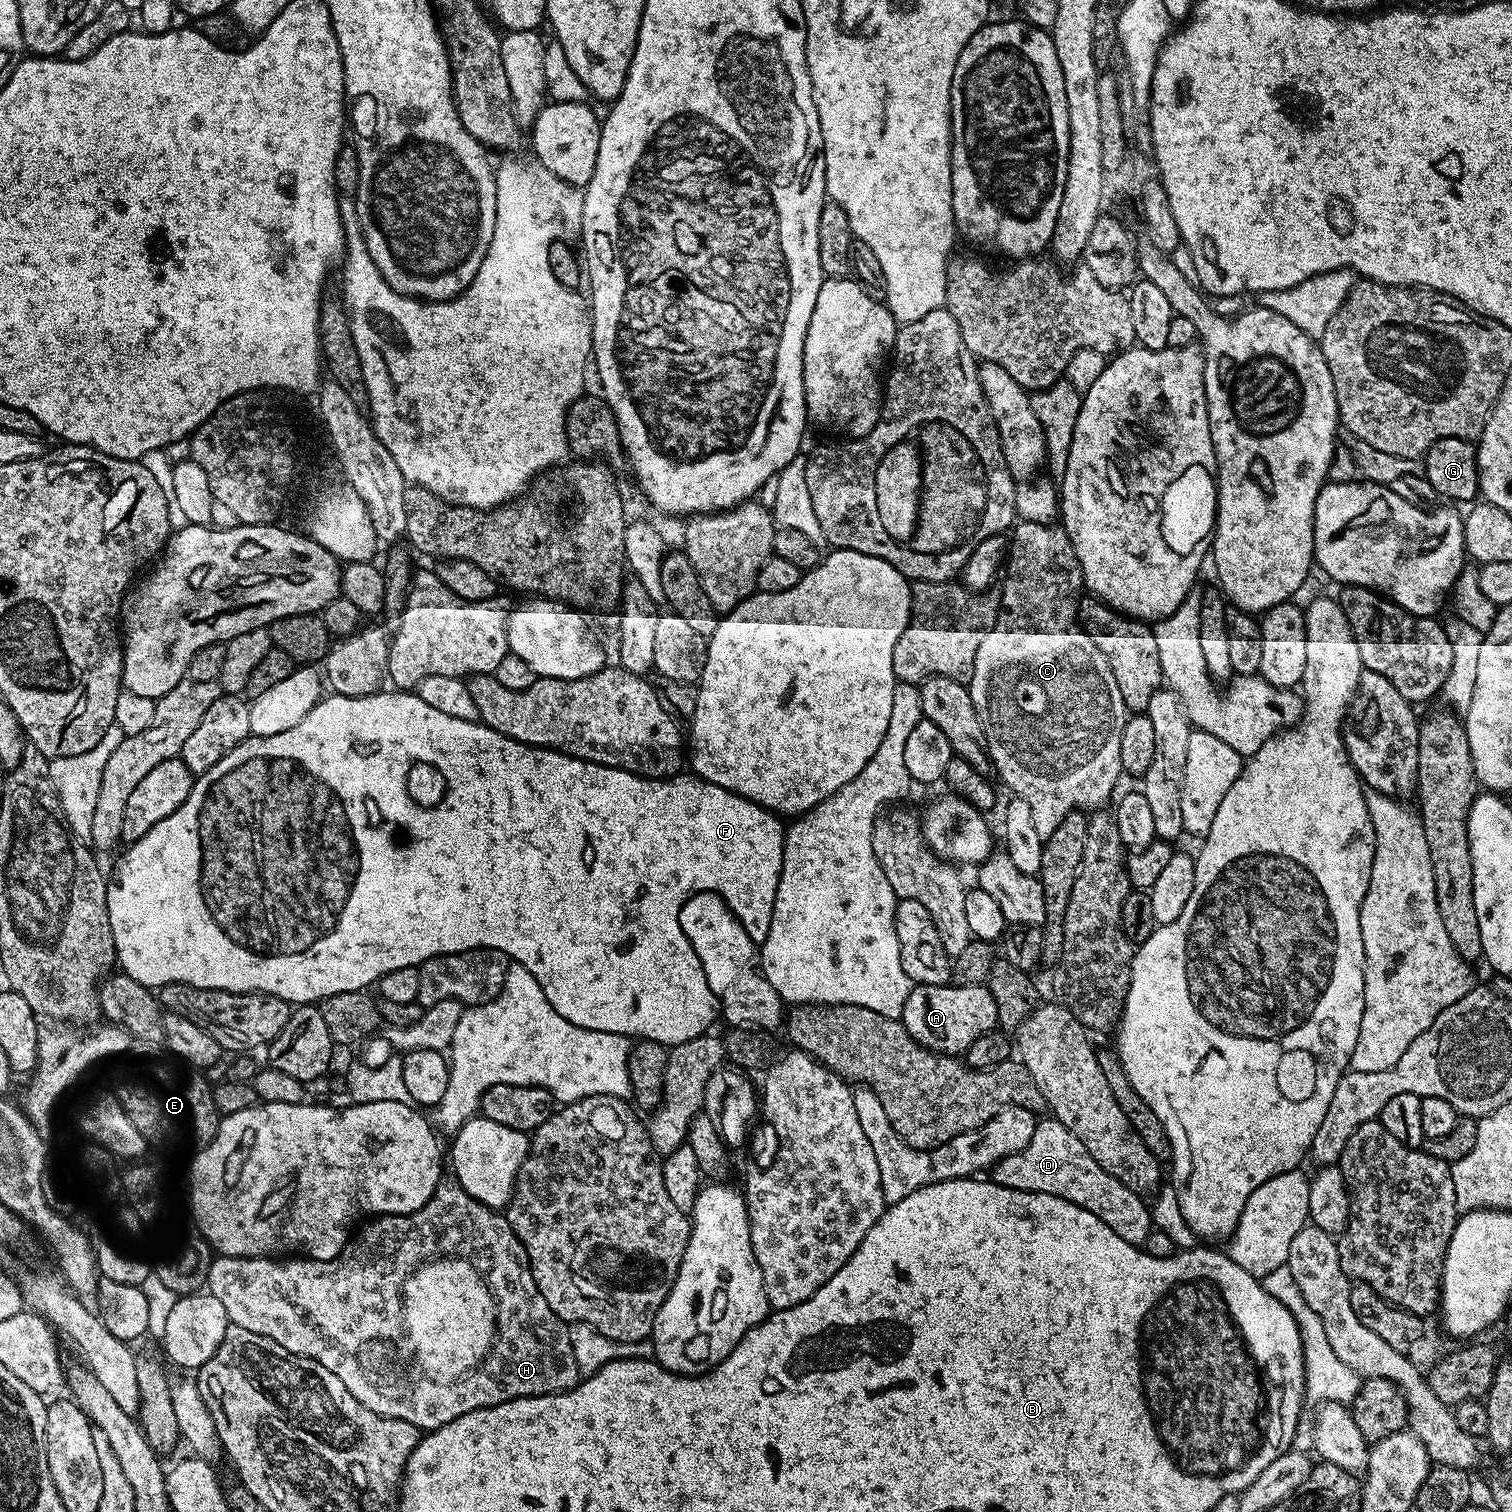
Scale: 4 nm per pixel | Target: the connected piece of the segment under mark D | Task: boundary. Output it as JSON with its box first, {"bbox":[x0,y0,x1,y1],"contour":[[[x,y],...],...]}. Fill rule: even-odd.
{"bbox":[990,1118,1154,1246],"contour":[[[1055,1118],[1041,1119],[1034,1130],[1029,1145],[1018,1153],[1002,1158],[990,1169],[993,1184],[1001,1184],[1010,1190],[1023,1192],[1045,1192],[1058,1198],[1066,1198],[1066,1202],[1074,1202],[1082,1206],[1082,1210],[1090,1210],[1098,1220],[1106,1222],[1118,1238],[1137,1246],[1143,1245],[1144,1239],[1154,1231],[1152,1213],[1149,1205],[1143,1204],[1141,1193],[1131,1192],[1118,1178],[1106,1174],[1094,1158],[1090,1158],[1090,1150],[1062,1126]]]}

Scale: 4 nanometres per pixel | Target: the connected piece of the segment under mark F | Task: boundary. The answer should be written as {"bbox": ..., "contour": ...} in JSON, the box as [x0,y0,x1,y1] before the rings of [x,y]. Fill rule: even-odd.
{"bbox":[107,690,786,1046],"contour":[[[381,690],[381,691],[378,691],[378,692],[376,692],[376,693],[375,693],[375,694],[373,694],[373,695],[372,695],[372,696],[337,696],[337,695],[335,695],[335,694],[328,694],[328,695],[325,695],[325,696],[324,696],[324,697],[323,697],[323,698],[321,698],[321,699],[320,699],[320,700],[319,700],[319,702],[317,702],[317,703],[316,703],[316,705],[315,705],[315,706],[314,706],[314,710],[310,710],[310,714],[306,714],[306,718],[302,718],[302,722],[298,722],[298,726],[294,726],[294,727],[293,727],[293,728],[291,728],[291,729],[290,729],[290,730],[282,730],[282,734],[270,734],[270,735],[269,735],[269,736],[254,736],[254,735],[251,735],[251,736],[249,736],[249,737],[248,737],[248,739],[247,739],[247,740],[243,740],[243,742],[242,742],[242,743],[241,743],[241,744],[239,744],[239,745],[238,745],[238,746],[234,746],[234,750],[230,750],[230,754],[226,754],[226,755],[225,755],[225,756],[223,756],[223,758],[222,758],[222,759],[221,759],[221,760],[219,760],[219,761],[218,761],[218,762],[214,762],[214,766],[210,766],[210,770],[206,770],[206,771],[205,771],[205,772],[202,772],[202,773],[199,773],[199,775],[197,775],[197,776],[196,776],[196,777],[195,777],[195,780],[194,780],[194,783],[193,783],[193,785],[192,785],[192,789],[191,789],[191,790],[190,790],[190,794],[189,794],[189,795],[188,795],[188,797],[187,797],[187,798],[186,798],[186,802],[182,802],[182,806],[178,806],[178,810],[174,810],[174,814],[170,814],[170,818],[162,818],[162,822],[158,822],[158,826],[154,826],[154,827],[153,827],[153,828],[151,828],[151,829],[150,829],[150,830],[146,830],[146,834],[142,834],[142,838],[138,838],[138,839],[137,839],[137,840],[134,840],[134,841],[131,841],[131,843],[129,843],[129,844],[128,844],[128,845],[127,845],[127,847],[125,847],[125,848],[128,848],[128,849],[126,849],[126,850],[125,850],[125,852],[124,852],[124,853],[122,853],[122,854],[121,854],[121,856],[120,856],[120,861],[118,861],[118,862],[117,862],[117,864],[116,864],[116,865],[114,865],[114,866],[113,866],[113,868],[112,868],[112,876],[111,876],[111,872],[110,872],[110,875],[109,875],[109,876],[108,876],[108,877],[107,877],[107,881],[108,881],[108,917],[109,917],[109,918],[110,918],[110,930],[111,930],[111,931],[112,931],[112,933],[113,933],[113,934],[114,934],[114,946],[115,946],[115,947],[116,947],[116,958],[117,958],[117,961],[118,961],[118,964],[119,964],[119,967],[121,967],[121,966],[122,966],[122,967],[124,967],[124,968],[121,968],[121,969],[122,969],[122,972],[123,972],[123,975],[125,975],[125,976],[129,976],[129,977],[130,977],[130,978],[134,978],[134,979],[135,979],[135,980],[137,980],[137,982],[138,982],[138,983],[139,983],[139,984],[144,984],[144,985],[145,985],[145,986],[147,986],[147,987],[148,987],[148,988],[151,988],[151,989],[153,989],[153,990],[159,990],[159,989],[161,989],[161,988],[163,988],[163,987],[164,987],[164,985],[166,985],[166,984],[193,984],[193,985],[194,985],[194,986],[198,986],[198,987],[199,987],[199,988],[217,988],[217,989],[218,989],[218,990],[222,990],[222,991],[223,991],[223,992],[269,992],[269,993],[270,993],[270,994],[274,994],[274,995],[275,995],[275,996],[277,996],[277,997],[278,997],[278,998],[282,998],[282,999],[283,999],[283,1000],[287,1000],[287,1001],[288,1001],[288,1003],[289,1003],[289,1004],[291,1004],[291,1005],[293,1005],[293,1006],[303,1006],[303,1005],[305,1005],[305,1004],[316,1004],[316,1003],[317,1003],[317,1002],[319,1002],[319,1001],[321,1001],[321,1000],[324,1000],[324,999],[325,999],[325,998],[326,998],[326,997],[327,997],[327,996],[333,996],[333,995],[334,995],[334,994],[342,994],[342,993],[343,993],[343,992],[363,992],[363,991],[365,991],[365,990],[368,990],[368,989],[371,989],[371,987],[370,987],[370,986],[371,986],[371,984],[372,984],[372,987],[373,987],[373,985],[375,985],[375,984],[376,984],[376,983],[377,983],[377,982],[378,982],[378,981],[379,981],[379,980],[380,980],[380,979],[381,979],[381,978],[383,978],[383,976],[385,976],[385,975],[386,975],[386,974],[390,974],[390,972],[391,972],[391,971],[392,971],[392,970],[402,970],[402,969],[403,969],[403,968],[415,968],[415,967],[417,967],[417,966],[419,966],[419,965],[422,965],[422,964],[424,964],[424,963],[425,963],[425,962],[427,962],[427,960],[429,960],[429,959],[430,959],[430,958],[434,958],[434,957],[435,957],[435,956],[445,956],[445,955],[446,955],[446,954],[458,954],[458,953],[459,953],[459,952],[472,952],[472,951],[473,951],[473,950],[474,950],[474,949],[475,949],[475,948],[493,948],[493,949],[494,949],[494,950],[502,950],[502,951],[503,951],[503,952],[504,952],[504,953],[505,953],[505,954],[507,954],[507,955],[508,955],[508,959],[509,959],[509,961],[512,961],[512,962],[515,962],[515,963],[518,963],[518,964],[521,964],[521,965],[522,965],[522,966],[526,966],[526,970],[530,970],[530,974],[534,974],[534,978],[535,978],[535,979],[536,979],[536,981],[537,981],[537,982],[538,982],[538,986],[542,986],[542,990],[543,990],[543,991],[544,991],[544,993],[545,993],[545,994],[546,994],[546,998],[547,998],[547,999],[548,999],[548,1001],[549,1001],[549,1002],[550,1002],[550,1006],[554,1006],[554,1010],[558,1010],[558,1014],[562,1014],[562,1018],[566,1018],[566,1022],[574,1022],[574,1026],[582,1026],[582,1027],[583,1027],[583,1028],[585,1028],[585,1029],[586,1029],[586,1030],[598,1030],[598,1031],[599,1031],[599,1032],[613,1032],[613,1033],[614,1033],[614,1034],[622,1034],[622,1035],[623,1035],[623,1036],[626,1036],[626,1037],[629,1037],[629,1038],[639,1038],[639,1039],[642,1039],[642,1040],[653,1040],[653,1041],[654,1041],[654,1042],[658,1042],[658,1043],[659,1043],[659,1044],[662,1044],[662,1045],[665,1045],[665,1046],[671,1046],[671,1045],[674,1045],[674,1044],[681,1044],[681,1043],[682,1043],[682,1042],[690,1042],[690,1038],[698,1038],[698,1037],[699,1037],[699,1036],[703,1036],[703,1035],[705,1035],[705,1033],[707,1033],[707,1032],[708,1032],[708,1031],[709,1031],[709,1029],[711,1029],[711,1028],[708,1028],[708,1027],[710,1027],[710,1026],[711,1026],[711,1024],[712,1024],[712,1023],[714,1023],[714,1022],[715,1022],[715,1020],[716,1020],[716,1018],[717,1018],[717,1020],[718,1020],[718,1000],[717,1000],[717,997],[716,997],[716,996],[715,996],[715,995],[711,995],[711,994],[704,994],[704,996],[692,996],[692,980],[691,980],[691,978],[690,978],[690,977],[688,977],[688,956],[689,956],[689,958],[692,958],[692,957],[695,957],[695,955],[696,955],[696,950],[695,950],[695,946],[694,946],[694,944],[693,944],[693,943],[692,943],[692,942],[691,942],[691,941],[689,941],[689,940],[688,940],[688,938],[687,938],[687,936],[686,936],[686,934],[685,934],[685,933],[684,933],[684,932],[683,932],[683,928],[682,928],[682,926],[681,926],[681,925],[680,925],[680,922],[679,922],[679,914],[680,914],[680,911],[681,911],[681,910],[682,910],[682,908],[683,908],[683,904],[684,904],[684,903],[685,903],[685,902],[687,902],[687,900],[688,900],[688,899],[689,899],[689,898],[691,898],[691,896],[692,896],[692,895],[694,895],[694,894],[695,894],[695,893],[696,893],[696,892],[704,892],[704,891],[710,891],[710,892],[716,892],[716,893],[717,893],[717,894],[718,894],[718,895],[720,895],[720,896],[721,896],[721,898],[722,898],[722,899],[724,899],[724,900],[725,900],[725,902],[726,902],[726,903],[727,903],[727,904],[728,904],[728,908],[729,908],[729,910],[731,910],[731,911],[732,911],[732,912],[733,912],[733,914],[735,914],[735,915],[736,915],[736,917],[737,917],[737,919],[739,919],[739,920],[740,920],[740,922],[741,922],[741,924],[742,924],[742,926],[743,926],[743,927],[744,927],[744,928],[745,928],[745,929],[746,929],[746,930],[747,930],[747,932],[748,932],[748,934],[749,934],[749,936],[750,936],[750,938],[751,938],[751,939],[752,939],[752,940],[754,940],[754,941],[755,941],[755,942],[763,942],[763,941],[764,941],[764,939],[765,939],[765,938],[766,938],[766,934],[767,934],[767,933],[768,933],[768,931],[769,931],[769,930],[770,930],[770,918],[771,918],[771,917],[772,917],[772,911],[773,911],[773,910],[774,910],[774,898],[775,898],[775,897],[776,897],[776,891],[777,891],[777,890],[778,890],[778,882],[779,882],[779,881],[780,881],[780,867],[781,867],[781,866],[782,866],[782,858],[783,858],[783,857],[784,857],[784,833],[785,833],[785,831],[786,831],[786,828],[785,828],[785,825],[784,825],[784,824],[783,824],[783,823],[782,823],[782,820],[781,820],[781,817],[779,817],[779,816],[777,816],[777,815],[776,815],[776,813],[774,813],[774,812],[768,812],[768,811],[767,811],[767,810],[766,810],[766,809],[764,809],[764,808],[763,808],[763,807],[762,807],[762,806],[758,806],[758,805],[757,805],[757,804],[755,804],[755,803],[754,803],[754,802],[750,802],[750,801],[749,801],[749,800],[747,800],[747,799],[746,799],[746,798],[742,798],[742,797],[741,797],[741,796],[740,796],[740,795],[739,795],[739,794],[738,794],[738,793],[737,793],[737,792],[731,792],[731,791],[730,791],[730,790],[726,790],[726,789],[725,789],[725,788],[723,788],[723,787],[722,787],[722,786],[714,786],[714,782],[706,782],[706,781],[705,781],[705,780],[702,780],[702,779],[700,779],[700,777],[699,777],[699,776],[697,776],[697,775],[695,775],[695,774],[687,774],[687,775],[688,775],[688,776],[684,776],[684,775],[685,775],[685,774],[677,774],[677,775],[675,775],[675,776],[673,776],[673,777],[671,777],[671,778],[649,778],[649,777],[647,777],[647,776],[635,776],[635,775],[634,775],[634,774],[630,774],[630,773],[629,773],[629,772],[627,772],[627,771],[626,771],[626,770],[618,770],[618,769],[617,769],[617,768],[611,768],[611,767],[610,767],[610,766],[606,766],[606,765],[605,765],[605,764],[595,764],[595,763],[594,763],[594,762],[590,762],[590,761],[589,761],[589,760],[579,760],[579,758],[578,758],[578,757],[577,757],[577,756],[567,756],[567,755],[566,755],[566,753],[565,753],[565,752],[557,752],[557,751],[556,751],[556,749],[554,749],[554,748],[537,748],[537,747],[536,747],[536,745],[535,745],[535,744],[523,744],[523,743],[522,743],[522,742],[518,742],[518,741],[517,741],[517,740],[515,740],[515,739],[514,739],[514,738],[510,738],[510,737],[509,737],[509,736],[504,736],[504,735],[502,735],[502,733],[500,733],[500,732],[499,732],[499,731],[498,731],[498,730],[494,730],[494,729],[493,729],[493,728],[488,728],[488,727],[486,727],[486,726],[485,726],[485,724],[481,724],[481,723],[479,723],[479,722],[477,722],[477,721],[474,721],[474,720],[463,720],[463,719],[462,719],[462,718],[450,718],[450,714],[442,714],[442,713],[440,713],[440,711],[438,711],[438,710],[434,710],[434,706],[426,706],[426,702],[422,702],[422,698],[421,698],[421,697],[420,697],[420,696],[418,696],[418,695],[415,695],[415,694],[413,694],[413,693],[412,693],[412,692],[411,692],[411,691],[408,691],[408,690],[391,690],[391,691],[392,691],[392,692],[387,692],[387,690]]]}

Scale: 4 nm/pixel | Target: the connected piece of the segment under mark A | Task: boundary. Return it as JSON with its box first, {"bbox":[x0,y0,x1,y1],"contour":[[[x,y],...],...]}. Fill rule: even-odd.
{"bbox":[902,984,998,1057],"contour":[[[918,984],[906,998],[902,1022],[922,1046],[944,1056],[959,1057],[982,1034],[997,1027],[998,1009],[984,984]]]}

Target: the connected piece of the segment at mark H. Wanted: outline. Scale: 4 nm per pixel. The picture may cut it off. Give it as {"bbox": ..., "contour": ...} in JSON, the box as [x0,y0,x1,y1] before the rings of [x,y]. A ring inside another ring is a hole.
{"bbox":[206,1178,582,1430],"contour":[[[444,1178],[441,1179],[439,1186],[436,1188],[436,1193],[430,1198],[430,1202],[426,1202],[426,1206],[422,1206],[422,1210],[411,1212],[405,1216],[377,1216],[369,1219],[363,1227],[364,1226],[365,1228],[362,1229],[361,1232],[359,1229],[359,1231],[349,1239],[347,1246],[345,1246],[333,1260],[265,1258],[263,1256],[220,1256],[219,1258],[213,1259],[212,1265],[208,1267],[208,1279],[206,1281],[207,1291],[211,1293],[214,1298],[218,1298],[218,1300],[222,1302],[223,1309],[226,1310],[226,1314],[231,1323],[242,1326],[242,1330],[254,1330],[254,1334],[262,1334],[266,1338],[278,1342],[278,1346],[286,1346],[286,1350],[290,1350],[290,1354],[305,1356],[314,1362],[318,1362],[322,1366],[326,1366],[326,1370],[330,1370],[330,1374],[338,1374],[338,1378],[342,1378],[342,1386],[346,1386],[346,1390],[350,1390],[350,1394],[354,1394],[354,1398],[358,1398],[358,1402],[362,1402],[362,1406],[366,1406],[366,1410],[374,1410],[374,1414],[382,1414],[383,1416],[410,1422],[415,1428],[421,1430],[441,1428],[442,1426],[446,1426],[446,1422],[454,1422],[454,1418],[462,1418],[462,1414],[470,1414],[470,1410],[498,1406],[502,1402],[513,1400],[514,1398],[522,1398],[523,1396],[549,1396],[555,1392],[569,1392],[571,1388],[576,1387],[576,1385],[580,1383],[582,1377],[578,1370],[578,1362],[574,1362],[574,1346],[570,1346],[569,1325],[565,1323],[565,1321],[560,1320],[558,1314],[554,1314],[554,1310],[550,1310],[550,1306],[546,1306],[546,1298],[542,1298],[542,1292],[538,1290],[537,1282],[534,1280],[533,1270],[530,1269],[528,1265],[526,1250],[522,1246],[521,1240],[514,1234],[513,1228],[503,1213],[500,1213],[497,1209],[488,1208],[484,1204],[478,1203],[454,1178]],[[453,1254],[467,1260],[487,1282],[488,1288],[496,1300],[496,1326],[498,1335],[493,1343],[491,1352],[484,1357],[483,1364],[471,1374],[451,1382],[425,1382],[423,1379],[420,1379],[421,1381],[415,1380],[415,1378],[412,1377],[411,1370],[404,1365],[404,1356],[400,1353],[400,1340],[402,1344],[406,1336],[404,1327],[404,1305],[401,1303],[404,1284],[407,1282],[409,1276],[429,1258],[448,1258]]]}

